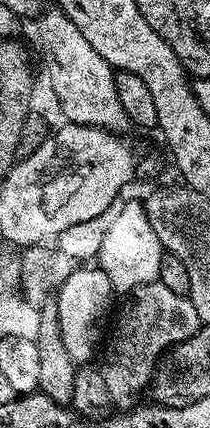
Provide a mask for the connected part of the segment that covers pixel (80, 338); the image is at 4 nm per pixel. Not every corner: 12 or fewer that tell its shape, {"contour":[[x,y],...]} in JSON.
{"contour":[[77,266],[54,297],[61,339],[83,366],[96,359],[111,283]]}

